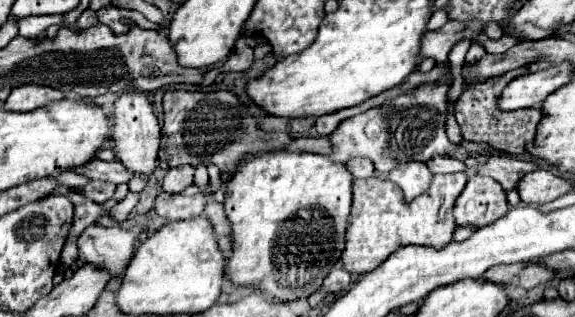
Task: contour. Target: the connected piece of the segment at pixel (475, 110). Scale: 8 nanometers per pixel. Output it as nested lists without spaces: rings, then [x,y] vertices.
[[[531,64],[531,66],[523,66],[519,70],[511,70],[503,76],[485,80],[477,86],[473,86],[471,90],[463,92],[459,96],[459,100],[455,102],[455,116],[457,116],[457,124],[461,128],[461,136],[467,142],[487,142],[491,144],[495,150],[505,152],[505,154],[525,154],[525,146],[529,142],[533,142],[535,138],[535,128],[541,120],[541,110],[539,108],[523,108],[523,110],[515,110],[515,112],[505,112],[501,108],[495,108],[493,112],[493,100],[497,100],[501,96],[501,90],[517,76],[525,74],[525,72],[533,72],[541,68],[539,64]]]

